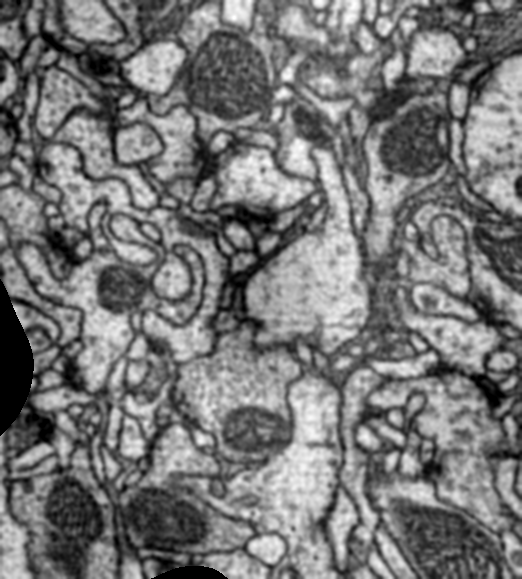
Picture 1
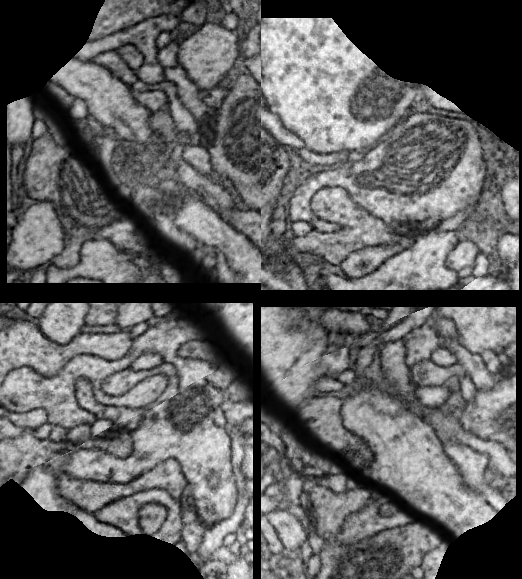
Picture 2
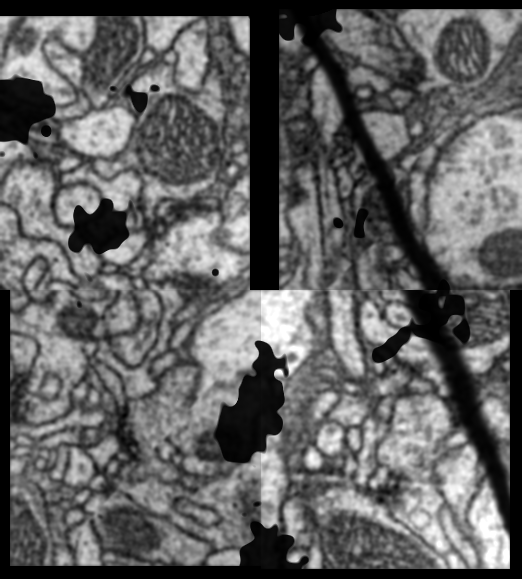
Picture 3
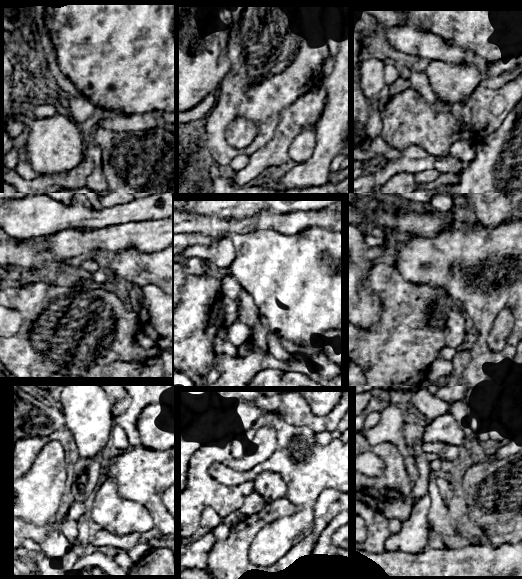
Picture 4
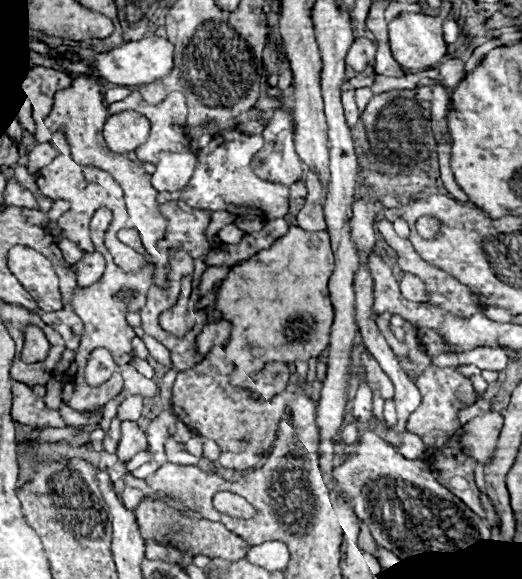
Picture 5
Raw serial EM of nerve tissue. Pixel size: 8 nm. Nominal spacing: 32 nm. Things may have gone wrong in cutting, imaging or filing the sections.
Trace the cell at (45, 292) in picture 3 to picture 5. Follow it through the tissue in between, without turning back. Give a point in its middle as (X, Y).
(91, 267)

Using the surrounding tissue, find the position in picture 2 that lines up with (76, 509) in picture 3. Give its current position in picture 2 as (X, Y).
(310, 560)

